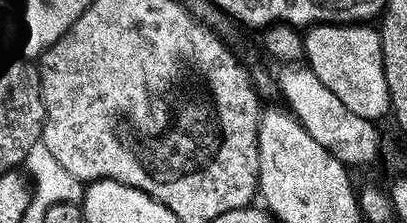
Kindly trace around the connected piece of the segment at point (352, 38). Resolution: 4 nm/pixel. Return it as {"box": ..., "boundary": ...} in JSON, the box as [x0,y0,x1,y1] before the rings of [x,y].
{"box":[303,24,390,121],"boundary":[[[316,24],[310,27],[303,36],[304,59],[311,70],[329,90],[343,101],[349,110],[372,121],[378,121],[385,112],[390,111],[388,82],[384,76],[383,53],[380,36],[374,27],[367,26],[327,26]]]}

